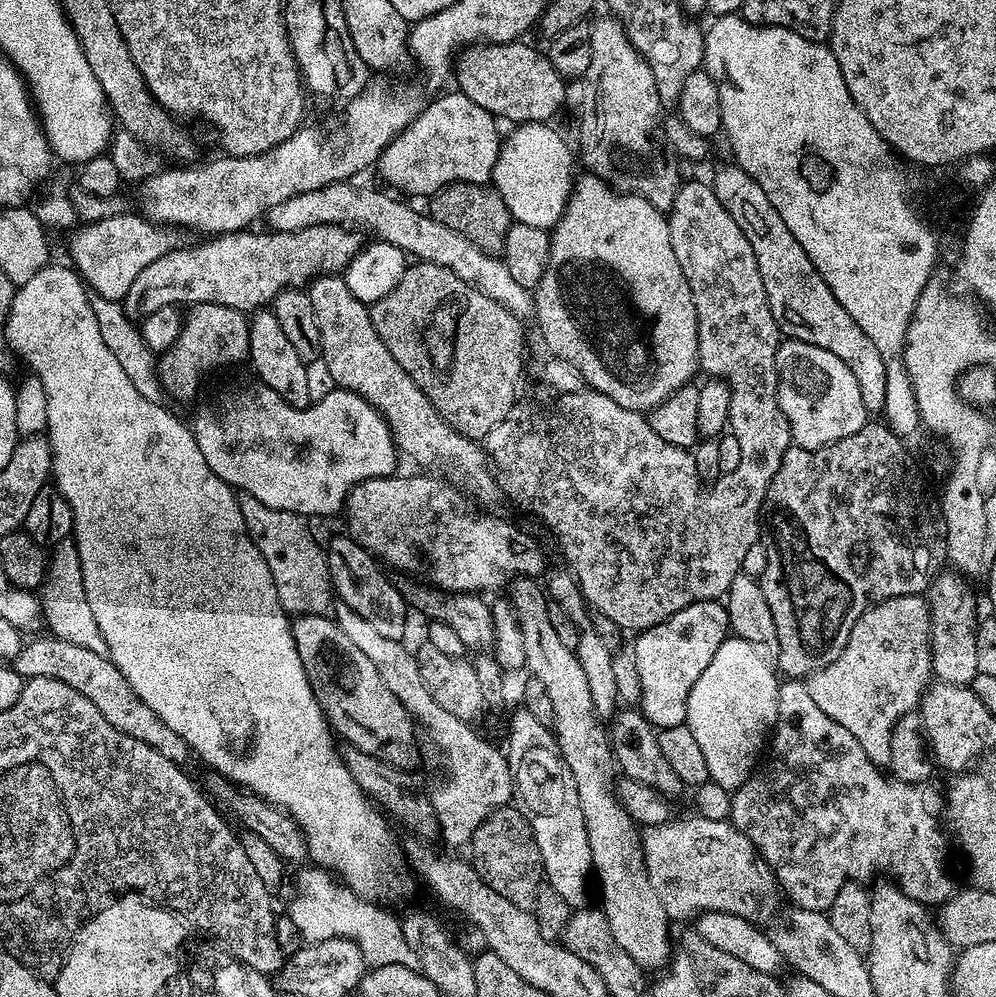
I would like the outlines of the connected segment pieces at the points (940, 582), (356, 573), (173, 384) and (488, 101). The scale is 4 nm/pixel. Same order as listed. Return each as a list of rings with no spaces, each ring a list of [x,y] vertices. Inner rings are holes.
[[[955,570],[941,571],[926,593],[932,627],[932,675],[941,684],[971,685],[980,673],[976,631],[976,596],[961,573]]]
[[[348,534],[334,537],[326,544],[326,553],[331,587],[339,603],[350,606],[358,618],[366,618],[366,622],[370,622],[378,634],[391,640],[403,641],[404,631],[408,628],[410,605],[400,593],[399,587],[388,581],[387,574],[383,572],[385,569],[378,563],[377,557]]]
[[[221,304],[191,305],[184,312],[184,324],[174,346],[170,346],[159,357],[159,387],[176,400],[192,400],[207,372],[214,371],[220,363],[245,363],[250,346],[249,323],[249,317],[237,308]]]
[[[481,42],[465,47],[454,60],[455,87],[462,94],[466,94],[470,102],[478,102],[482,110],[501,121],[512,120],[513,125],[542,124],[551,121],[551,116],[563,106],[566,81],[558,74],[558,70],[554,70],[541,49],[539,52],[524,43],[528,42]]]

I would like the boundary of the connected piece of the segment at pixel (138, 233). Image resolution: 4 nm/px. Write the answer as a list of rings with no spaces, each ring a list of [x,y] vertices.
[[[140,214],[111,216],[102,222],[88,222],[77,227],[72,234],[68,252],[72,255],[71,263],[79,277],[93,293],[114,301],[123,301],[134,278],[138,278],[150,262],[162,258],[162,254],[172,251],[174,247],[173,233],[167,227],[153,224]]]

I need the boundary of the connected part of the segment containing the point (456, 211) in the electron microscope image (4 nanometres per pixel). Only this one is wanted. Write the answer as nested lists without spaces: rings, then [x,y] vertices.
[[[459,180],[457,184],[448,184],[432,193],[427,204],[427,215],[433,220],[442,222],[442,226],[450,226],[450,230],[458,230],[462,238],[470,238],[470,242],[474,242],[478,250],[491,256],[500,256],[503,253],[506,246],[506,234],[514,221],[506,202],[502,202],[495,187]]]

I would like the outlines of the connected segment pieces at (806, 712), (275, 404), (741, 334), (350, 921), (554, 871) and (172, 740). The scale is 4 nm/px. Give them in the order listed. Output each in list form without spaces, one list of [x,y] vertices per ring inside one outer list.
[[[788,678],[780,685],[778,690],[778,714],[776,715],[775,725],[770,732],[770,748],[771,744],[772,753],[769,754],[768,761],[765,764],[763,761],[742,787],[732,793],[730,822],[739,832],[746,834],[746,838],[756,848],[765,869],[770,873],[771,879],[775,883],[777,880],[784,887],[785,894],[793,900],[791,903],[795,907],[827,913],[831,903],[834,902],[834,898],[838,895],[838,890],[842,888],[844,883],[848,881],[868,882],[871,876],[876,876],[879,872],[889,872],[893,876],[889,877],[894,881],[897,888],[900,888],[910,898],[914,898],[918,903],[925,906],[939,906],[953,896],[952,880],[948,877],[947,870],[944,869],[945,833],[942,828],[942,833],[940,833],[940,828],[936,825],[936,820],[932,817],[927,802],[924,801],[924,792],[922,790],[924,788],[897,780],[891,774],[883,776],[880,773],[883,771],[878,765],[870,762],[870,758],[866,758],[866,750],[862,750],[862,746],[858,746],[854,734],[850,734],[850,730],[846,730],[846,726],[838,726],[838,722],[834,722],[834,718],[830,718],[830,714],[825,714],[814,703],[814,698],[810,698],[810,690],[803,679]]]
[[[253,382],[249,388],[232,388],[229,392],[222,393],[213,404],[206,405],[197,414],[196,421],[191,421],[190,427],[192,433],[196,436],[198,450],[202,450],[202,458],[206,462],[206,466],[210,466],[210,470],[214,470],[214,474],[218,474],[218,478],[225,480],[234,490],[252,495],[258,501],[276,511],[295,512],[303,518],[332,516],[339,508],[341,511],[345,507],[348,494],[356,485],[364,480],[378,480],[381,476],[391,476],[397,471],[396,456],[398,457],[398,449],[396,443],[392,440],[392,432],[388,428],[387,422],[384,421],[384,415],[377,408],[368,404],[366,398],[362,398],[353,392],[337,390],[326,394],[326,398],[315,401],[306,408],[295,408],[287,404],[282,398],[278,398],[278,394],[274,394],[274,390],[270,390],[259,382]]]
[[[692,180],[681,183],[676,190],[676,197],[667,213],[670,242],[674,246],[674,258],[686,274],[686,282],[692,291],[696,317],[698,318],[698,365],[701,373],[708,378],[719,378],[729,386],[730,406],[728,425],[730,435],[738,438],[742,450],[742,462],[738,470],[723,473],[710,484],[702,500],[702,535],[700,540],[708,548],[724,548],[724,573],[730,585],[742,571],[743,558],[750,546],[762,536],[762,509],[764,495],[782,466],[782,454],[793,447],[790,422],[778,406],[778,386],[776,385],[776,355],[782,339],[782,333],[774,322],[774,314],[768,305],[768,295],[762,286],[762,274],[758,274],[758,262],[746,234],[726,214],[726,206],[718,202],[711,183]]]
[[[319,866],[311,867],[304,868],[297,874],[296,893],[293,894],[292,901],[289,902],[288,908],[286,908],[287,916],[294,922],[294,926],[298,926],[301,941],[317,944],[323,940],[352,940],[359,946],[361,954],[364,955],[365,961],[369,965],[384,966],[384,962],[378,962],[378,946],[370,946],[368,920],[389,920],[393,913],[379,903],[361,900],[360,897],[352,893],[351,887],[337,882],[325,869]]]
[[[527,706],[518,707],[508,724],[508,769],[514,777],[514,796],[520,799],[519,815],[526,818],[530,830],[536,839],[536,850],[538,853],[538,864],[541,864],[542,876],[549,886],[556,884],[554,890],[560,888],[564,892],[564,898],[572,910],[587,907],[588,879],[594,876],[592,866],[592,855],[590,854],[590,838],[586,838],[586,822],[582,818],[582,806],[578,802],[578,786],[574,782],[574,774],[570,766],[566,766],[564,756],[560,753],[560,747],[556,741],[556,733],[551,727],[541,724]]]
[[[45,636],[25,645],[23,651],[12,662],[16,672],[32,679],[34,677],[54,678],[56,681],[66,682],[72,689],[77,690],[84,698],[94,702],[94,706],[101,711],[103,718],[114,726],[116,730],[122,730],[132,738],[146,742],[151,748],[158,750],[167,760],[175,764],[185,765],[190,749],[188,744],[182,742],[182,738],[171,730],[148,706],[141,702],[133,692],[132,685],[126,682],[121,671],[114,666],[111,659],[100,655],[94,650],[87,650],[77,643],[66,642],[53,636]]]

